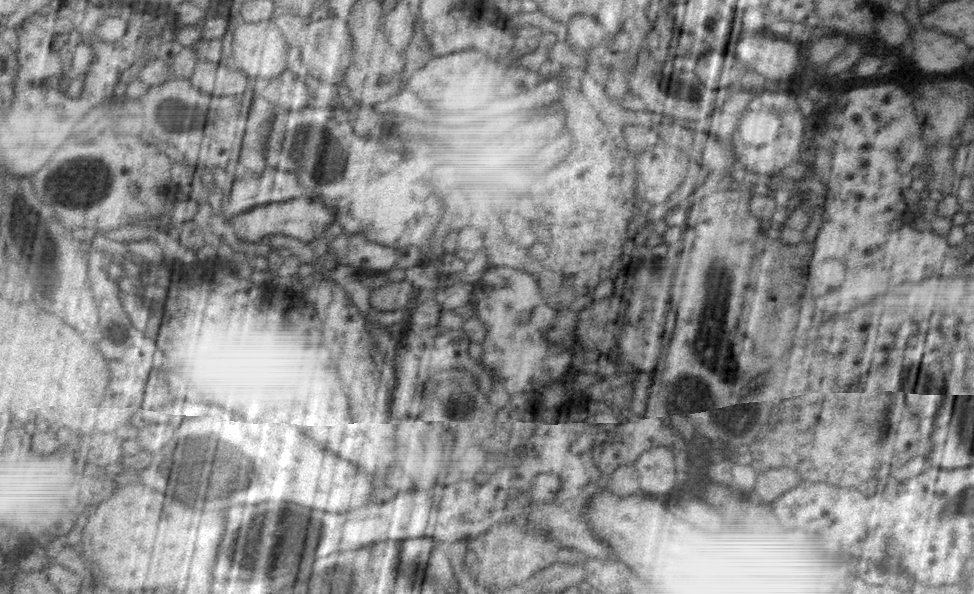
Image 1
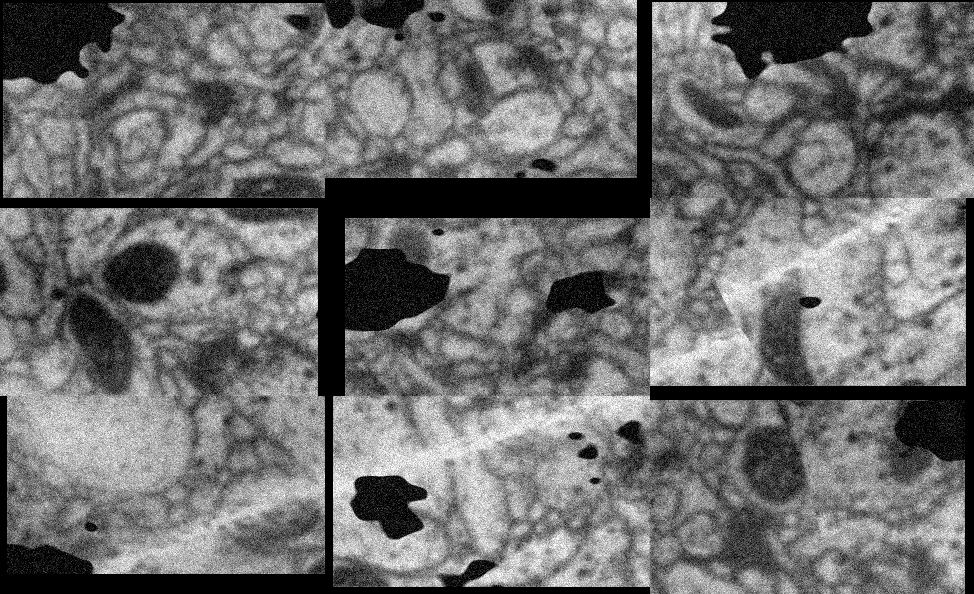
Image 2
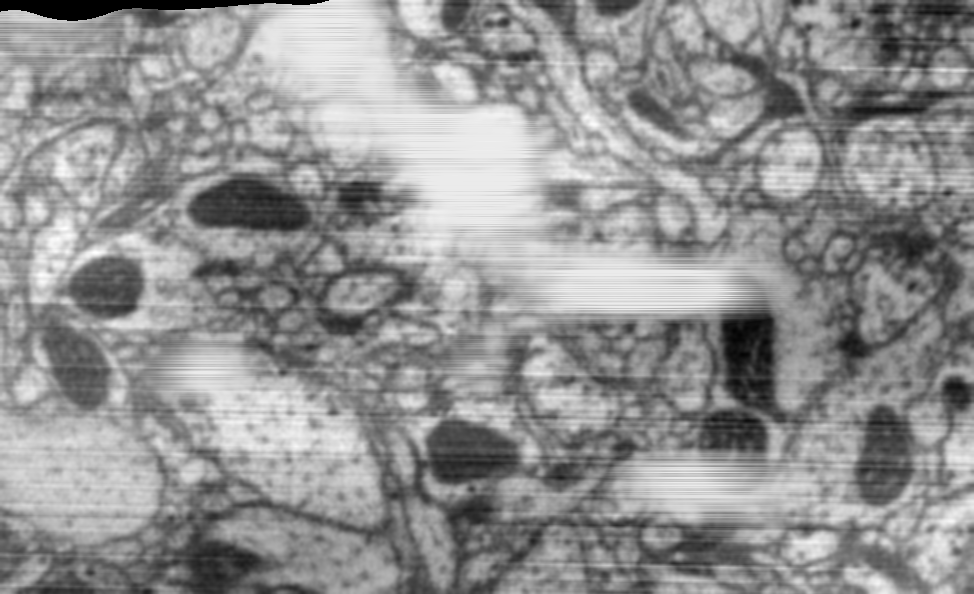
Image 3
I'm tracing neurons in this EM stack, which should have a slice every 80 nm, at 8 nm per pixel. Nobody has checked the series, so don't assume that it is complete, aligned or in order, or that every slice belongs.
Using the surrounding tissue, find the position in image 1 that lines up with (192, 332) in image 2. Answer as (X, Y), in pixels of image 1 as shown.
(130, 245)

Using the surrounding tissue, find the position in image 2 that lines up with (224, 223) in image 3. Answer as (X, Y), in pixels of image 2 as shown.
(265, 218)

